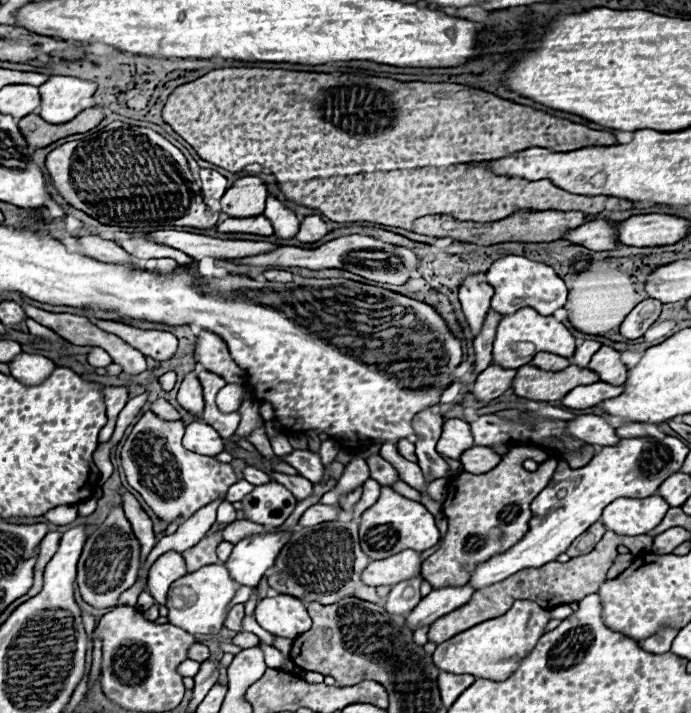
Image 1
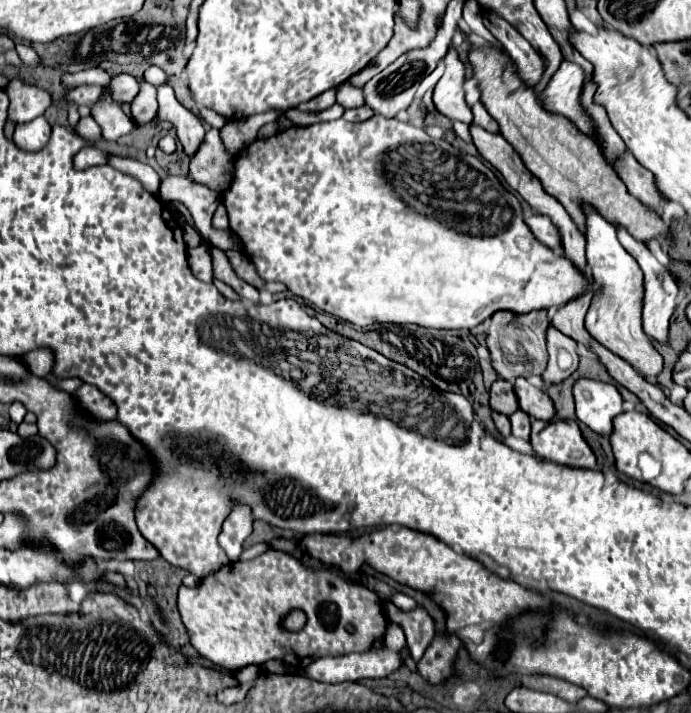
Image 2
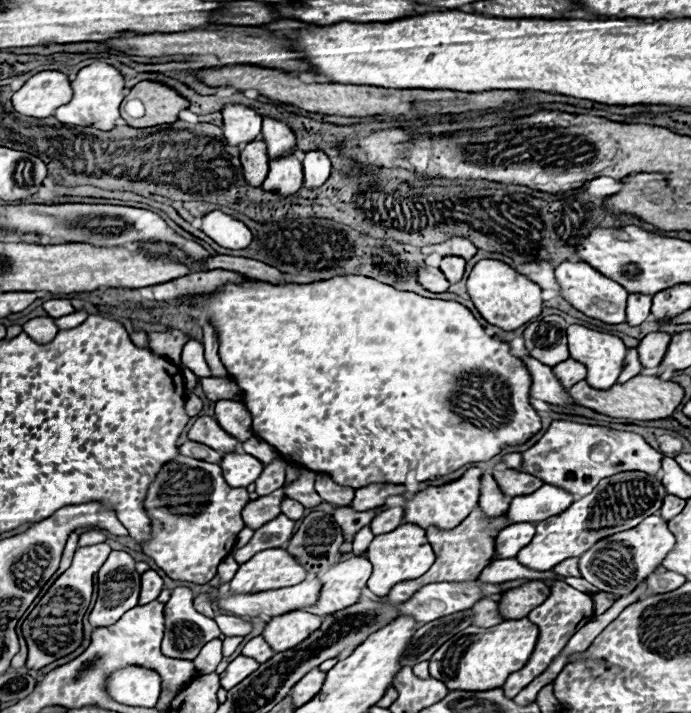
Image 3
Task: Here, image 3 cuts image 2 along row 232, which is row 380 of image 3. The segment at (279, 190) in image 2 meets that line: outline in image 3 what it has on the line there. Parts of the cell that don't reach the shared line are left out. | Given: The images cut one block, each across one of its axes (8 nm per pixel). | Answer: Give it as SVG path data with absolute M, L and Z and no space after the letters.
M336 276L336 278L330 278L330 280L322 280L322 282L316 282L316 284L282 284L282 286L274 286L274 284L268 284L268 282L242 282L242 284L228 284L224 286L222 292L214 294L214 296L198 296L198 298L192 298L192 306L196 306L194 310L178 310L178 308L172 308L172 312L190 312L190 314L196 314L196 318L206 318L208 322L212 322L216 326L216 332L218 332L218 338L220 338L220 360L222 364L226 366L228 374L232 376L232 380L242 388L242 402L246 404L246 408L252 412L252 432L262 438L264 442L268 442L270 446L274 446L280 456L286 460L286 462L296 462L296 464L302 464L306 466L308 470L312 472L328 472L328 476L332 476L332 480L336 480L338 484L348 484L352 488L364 488L368 484L406 484L410 480L416 480L416 482L426 482L426 480L434 480L436 476L446 476L466 464L474 464L474 462L488 462L490 458L494 458L496 454L500 454L500 450L504 450L506 446L520 446L524 442L528 442L534 434L538 434L538 430L542 428L542 422L540 422L540 416L536 414L536 410L530 406L530 382L532 382L532 376L528 376L528 368L524 368L524 362L516 356L512 356L510 352L510 346L502 340L496 340L492 336L488 336L484 332L484 326L472 316L472 312L458 304L458 302L448 302L448 300L432 300L432 298L422 298L414 292L402 292L402 290L396 290L388 284L382 284L374 278L368 278L368 276Z

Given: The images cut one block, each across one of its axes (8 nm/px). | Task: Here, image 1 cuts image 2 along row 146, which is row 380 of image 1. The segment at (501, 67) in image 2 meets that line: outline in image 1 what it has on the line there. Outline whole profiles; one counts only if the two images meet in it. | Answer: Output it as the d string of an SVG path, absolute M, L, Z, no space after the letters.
M522 366L512 380L512 388L516 396L538 400L538 402L554 402L562 400L572 388L594 384L598 378L596 372L580 366L568 366L558 372L546 372L536 366Z

